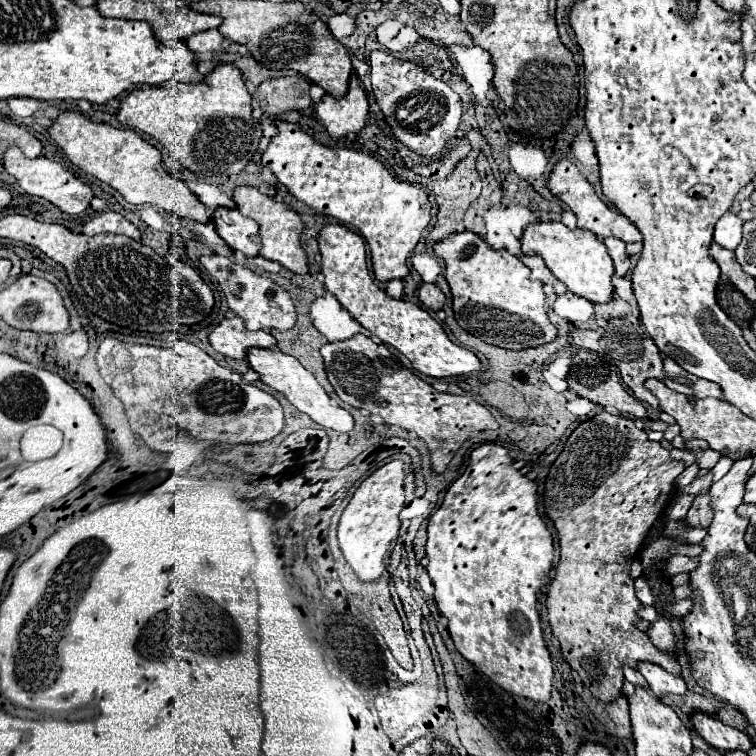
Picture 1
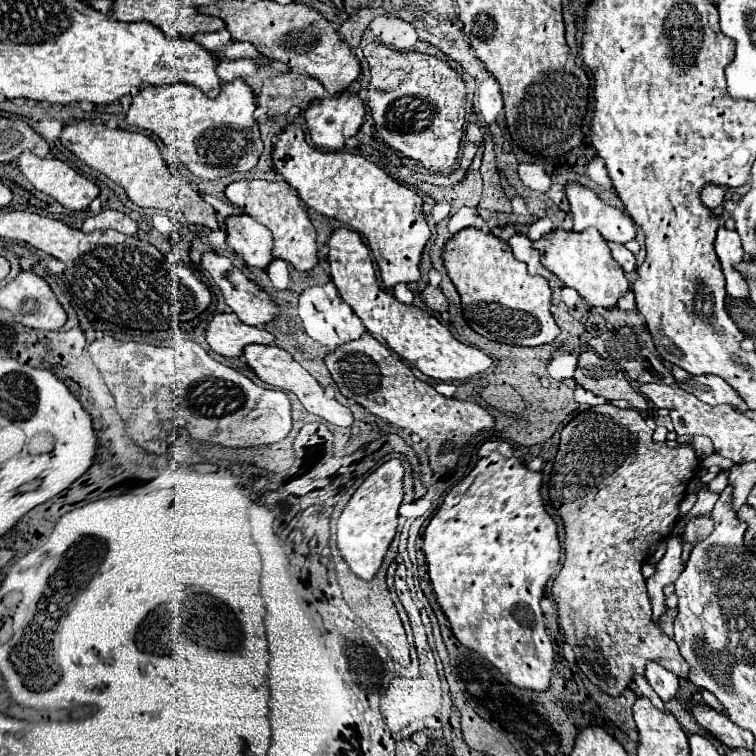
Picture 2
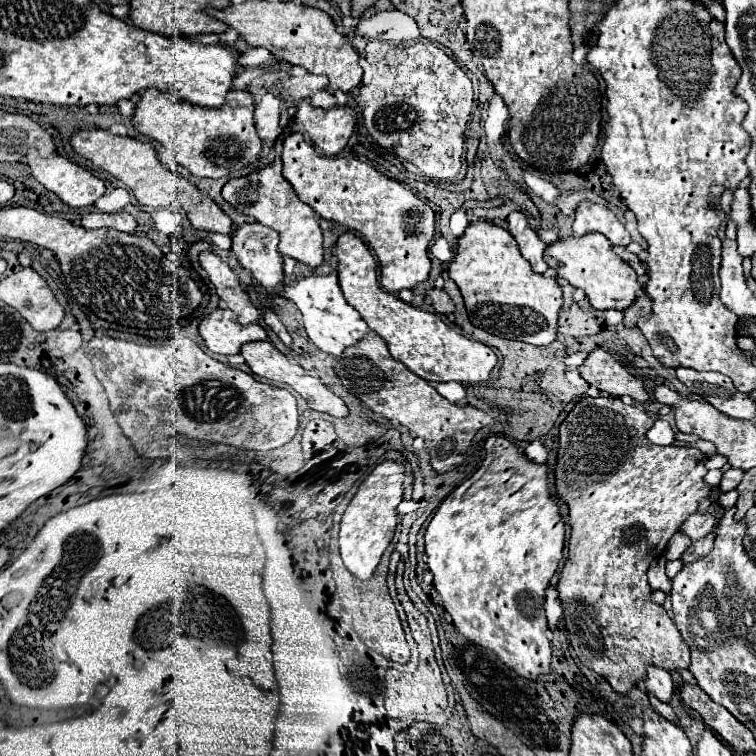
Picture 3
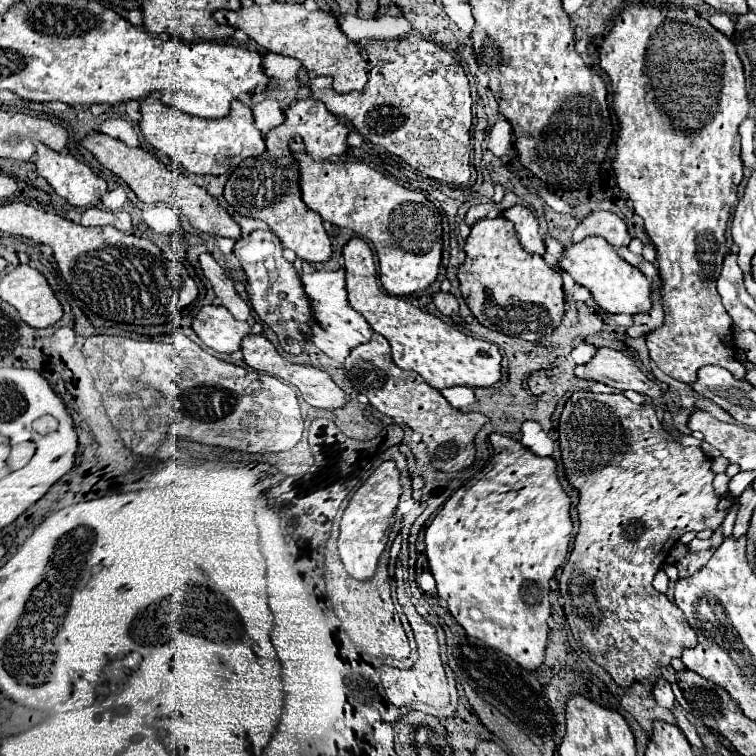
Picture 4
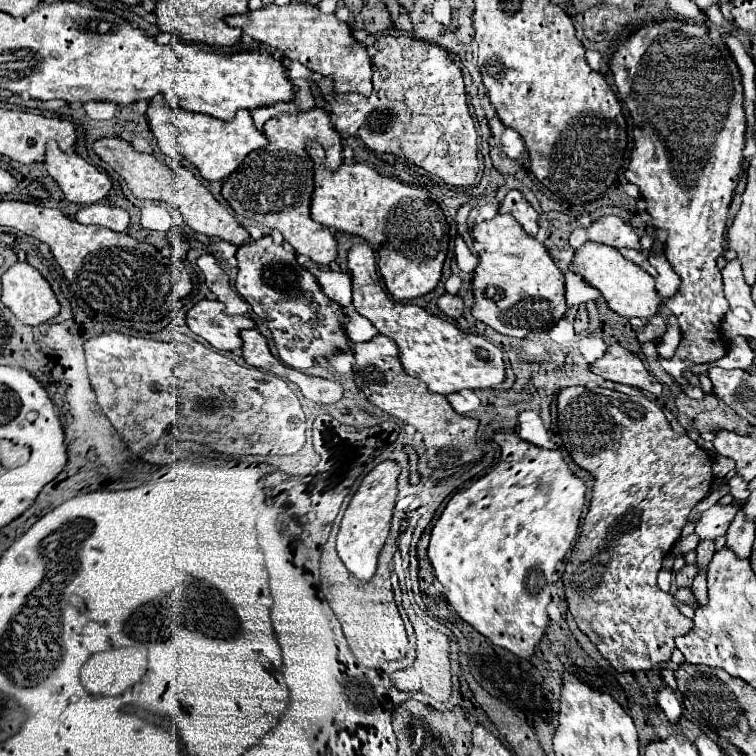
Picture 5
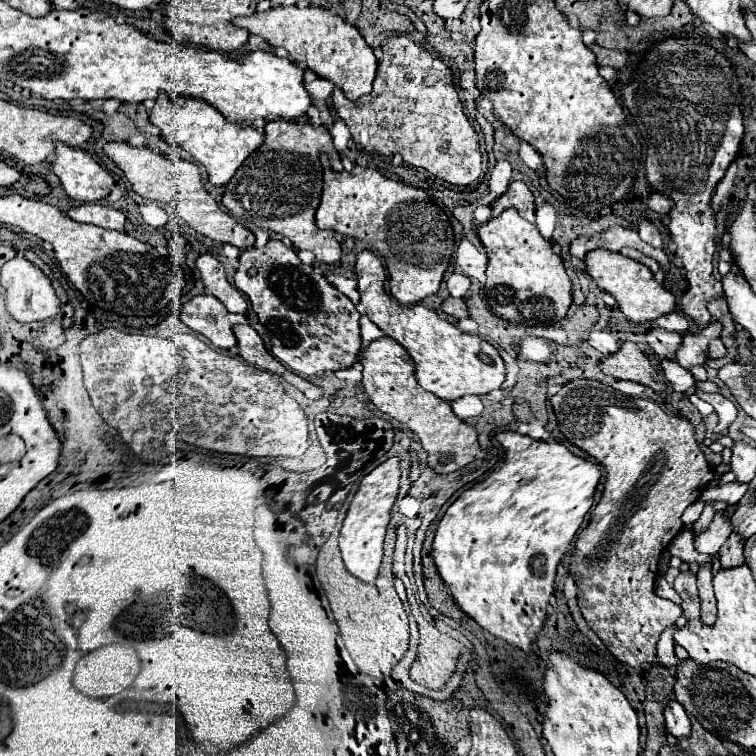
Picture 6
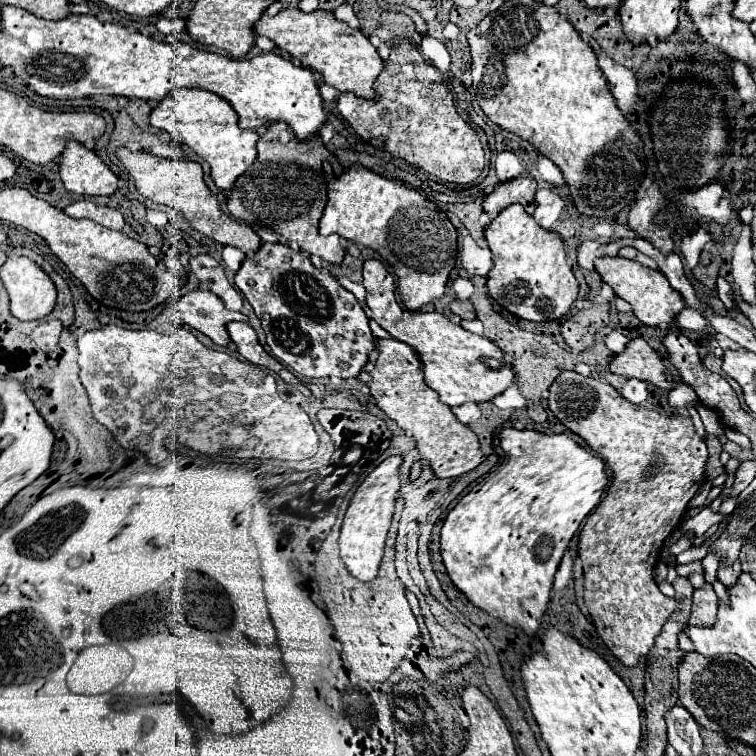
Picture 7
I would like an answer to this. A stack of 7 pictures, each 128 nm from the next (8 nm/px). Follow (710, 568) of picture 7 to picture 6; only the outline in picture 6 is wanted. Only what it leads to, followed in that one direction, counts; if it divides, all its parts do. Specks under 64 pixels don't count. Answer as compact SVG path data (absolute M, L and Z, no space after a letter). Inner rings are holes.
M682 530L682 532L670 542L668 548L670 548L670 554L672 554L672 556L678 556L678 558L682 558L682 560L690 560L690 562L694 562L694 564L698 564L698 566L712 564L712 560L714 560L712 554L700 554L700 552L696 552L692 530Z

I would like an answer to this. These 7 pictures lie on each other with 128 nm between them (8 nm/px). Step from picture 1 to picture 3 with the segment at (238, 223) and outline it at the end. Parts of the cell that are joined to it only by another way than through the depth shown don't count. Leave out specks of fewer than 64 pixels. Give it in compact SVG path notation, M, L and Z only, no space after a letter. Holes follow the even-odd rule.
M258 222L238 226L232 234L232 252L268 294L282 294L284 262L272 228Z

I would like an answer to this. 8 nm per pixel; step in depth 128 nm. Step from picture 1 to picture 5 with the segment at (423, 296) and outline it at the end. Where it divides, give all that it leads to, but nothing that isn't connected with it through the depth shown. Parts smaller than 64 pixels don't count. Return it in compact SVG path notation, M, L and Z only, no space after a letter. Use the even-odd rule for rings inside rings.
M444 294L438 298L438 308L450 316L450 318L462 318L462 310L464 310L464 302L460 296L452 296L452 294Z

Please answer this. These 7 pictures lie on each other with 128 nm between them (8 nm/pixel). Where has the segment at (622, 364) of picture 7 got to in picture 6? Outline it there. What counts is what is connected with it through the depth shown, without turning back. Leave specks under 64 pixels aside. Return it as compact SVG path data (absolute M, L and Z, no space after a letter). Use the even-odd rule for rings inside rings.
M624 342L618 352L604 358L600 364L602 372L618 380L632 380L652 390L666 390L668 382L664 372L656 370L648 356L638 348L636 342Z

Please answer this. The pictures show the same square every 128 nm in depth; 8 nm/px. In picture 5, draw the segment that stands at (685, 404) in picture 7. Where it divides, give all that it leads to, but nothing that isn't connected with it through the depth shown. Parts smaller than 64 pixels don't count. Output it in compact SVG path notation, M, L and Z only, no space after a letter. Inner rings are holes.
M665 320L665 323L667 325L667 330L666 334L662 336L662 340L658 342L658 354L660 354L662 358L670 358L670 356L674 356L678 344L680 344L682 334L680 334L680 330L678 330L676 326L670 326L668 320Z

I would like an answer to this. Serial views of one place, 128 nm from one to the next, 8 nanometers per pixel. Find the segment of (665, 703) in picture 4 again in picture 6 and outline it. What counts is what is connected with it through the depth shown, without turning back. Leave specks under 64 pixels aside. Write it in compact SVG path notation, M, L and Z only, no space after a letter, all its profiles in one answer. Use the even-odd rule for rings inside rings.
M668 702L664 708L664 722L666 722L666 732L674 738L688 738L690 736L690 718L686 710L676 702Z

